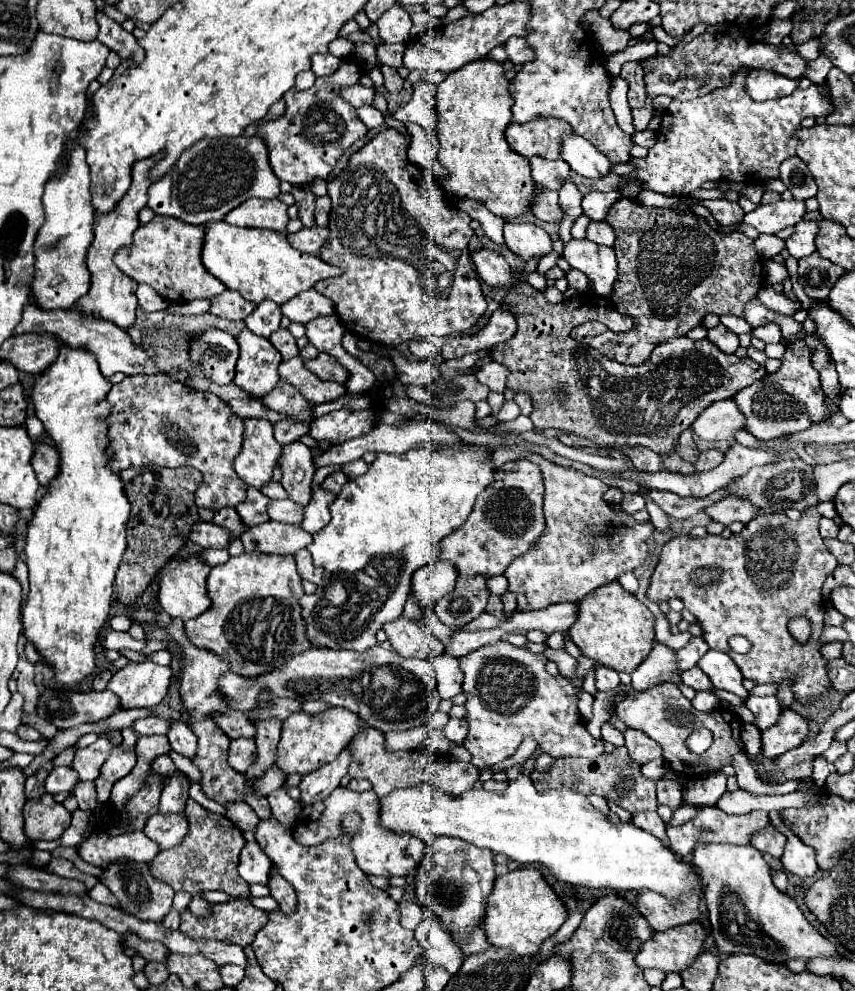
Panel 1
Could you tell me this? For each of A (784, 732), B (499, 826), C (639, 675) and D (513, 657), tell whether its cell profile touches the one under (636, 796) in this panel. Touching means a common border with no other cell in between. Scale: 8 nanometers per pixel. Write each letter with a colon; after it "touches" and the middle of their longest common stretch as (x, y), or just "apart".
A: apart
B: touches (555, 788)
C: apart
D: touches (580, 756)

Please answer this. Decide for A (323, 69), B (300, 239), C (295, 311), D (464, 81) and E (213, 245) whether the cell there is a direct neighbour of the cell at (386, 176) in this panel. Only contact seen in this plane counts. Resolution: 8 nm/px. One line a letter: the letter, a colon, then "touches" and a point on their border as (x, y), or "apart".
A: apart
B: touches (324, 241)
C: touches (326, 297)
D: touches (443, 188)
E: touches (333, 265)

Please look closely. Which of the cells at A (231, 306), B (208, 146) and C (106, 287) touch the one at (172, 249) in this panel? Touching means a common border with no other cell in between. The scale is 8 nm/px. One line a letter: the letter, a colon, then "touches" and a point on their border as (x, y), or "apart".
A: touches (219, 293)
B: touches (180, 219)
C: touches (117, 252)

